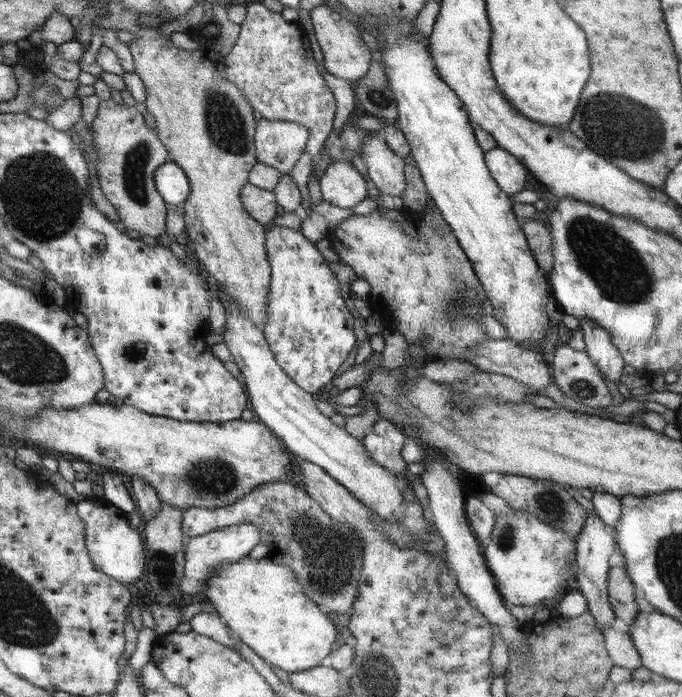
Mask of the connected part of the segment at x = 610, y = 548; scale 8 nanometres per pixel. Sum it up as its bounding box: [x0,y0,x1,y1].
[574,512,618,632]

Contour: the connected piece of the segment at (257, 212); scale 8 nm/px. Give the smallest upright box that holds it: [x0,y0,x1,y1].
[241,184,278,225]

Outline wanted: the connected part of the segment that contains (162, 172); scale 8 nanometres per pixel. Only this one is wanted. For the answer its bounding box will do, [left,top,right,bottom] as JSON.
[153,160,189,208]

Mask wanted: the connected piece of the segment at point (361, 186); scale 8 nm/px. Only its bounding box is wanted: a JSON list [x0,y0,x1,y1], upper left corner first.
[319,159,369,209]

